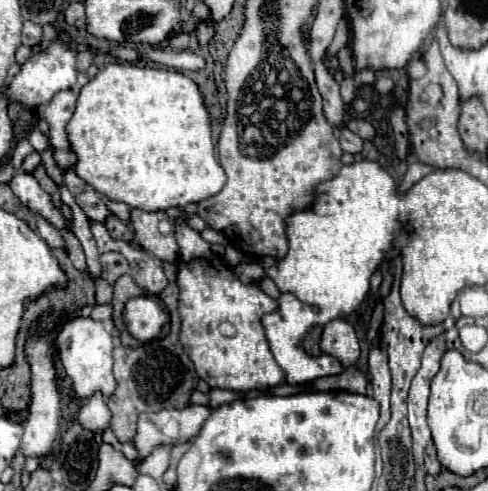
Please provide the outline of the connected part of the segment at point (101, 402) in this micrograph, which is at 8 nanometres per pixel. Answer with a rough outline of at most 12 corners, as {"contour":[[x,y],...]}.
{"contour":[[96,391],[76,417],[86,429],[102,433],[112,413]]}

